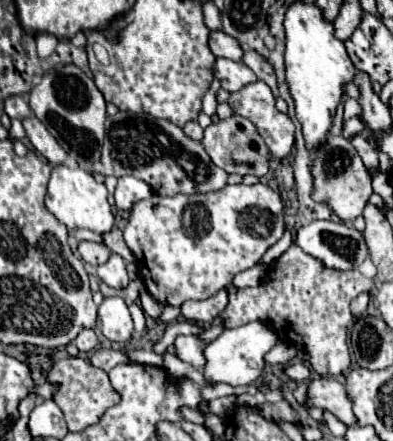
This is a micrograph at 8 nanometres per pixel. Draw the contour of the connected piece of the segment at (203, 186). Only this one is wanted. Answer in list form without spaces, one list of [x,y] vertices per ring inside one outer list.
[[[118,111],[116,115],[110,115],[106,119],[106,139],[104,139],[104,149],[102,157],[98,163],[92,165],[92,175],[132,175],[136,179],[146,181],[156,195],[178,195],[178,193],[212,193],[228,183],[228,173],[220,167],[216,167],[210,159],[210,155],[204,151],[204,147],[198,141],[192,141],[184,135],[184,131],[164,119],[150,117],[148,113],[130,113],[130,111]]]

